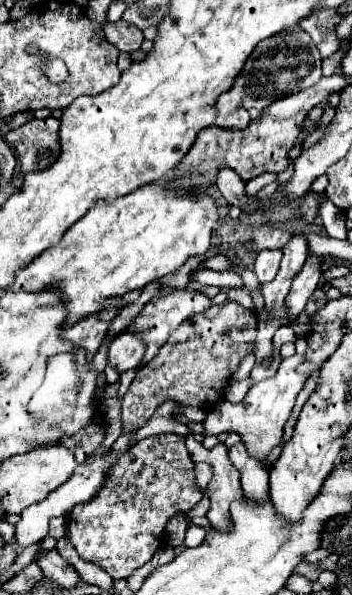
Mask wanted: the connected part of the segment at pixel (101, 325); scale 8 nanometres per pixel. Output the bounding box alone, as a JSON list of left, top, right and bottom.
[63,313,113,359]

